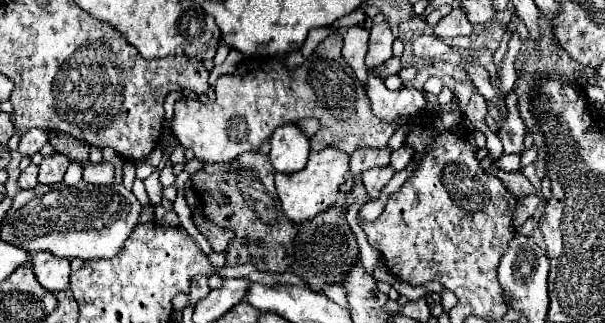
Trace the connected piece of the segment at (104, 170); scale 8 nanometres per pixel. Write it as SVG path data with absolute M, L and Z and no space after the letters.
M107 161L103 163L89 163L83 167L83 181L87 183L97 183L97 185L109 185L115 183L115 167Z

